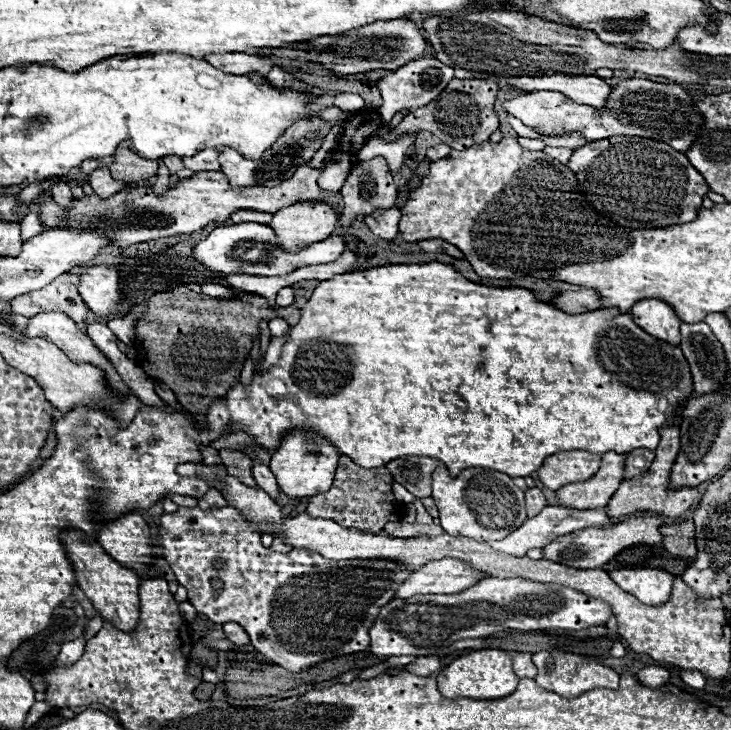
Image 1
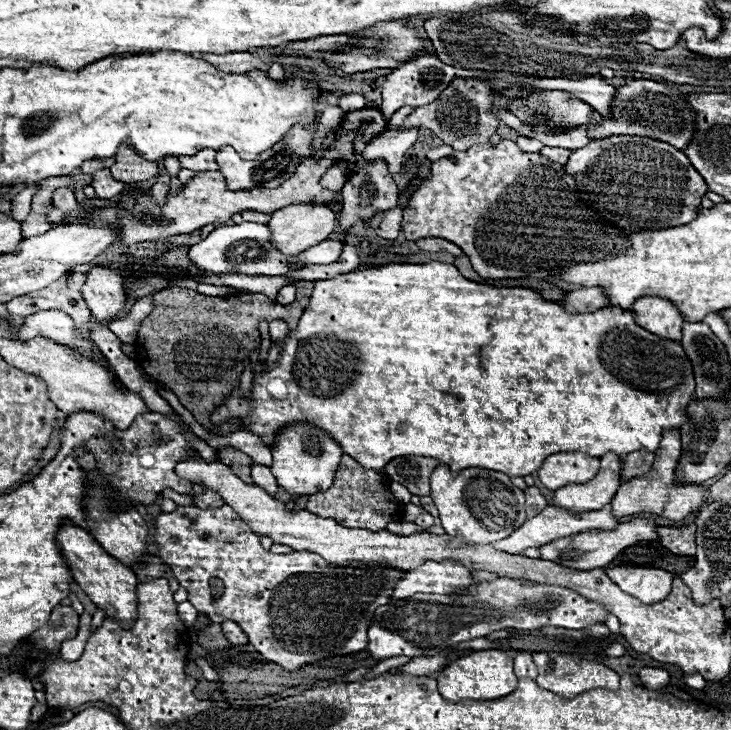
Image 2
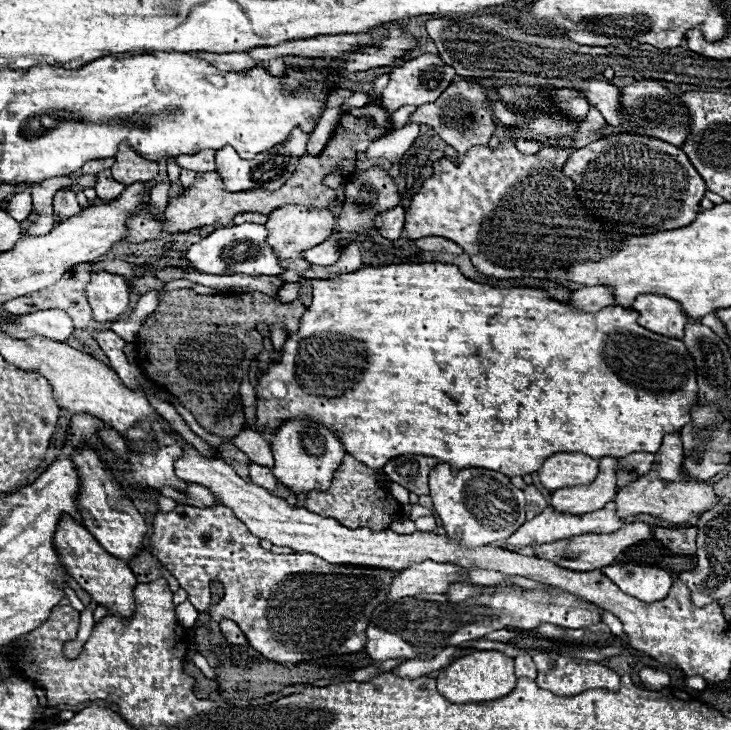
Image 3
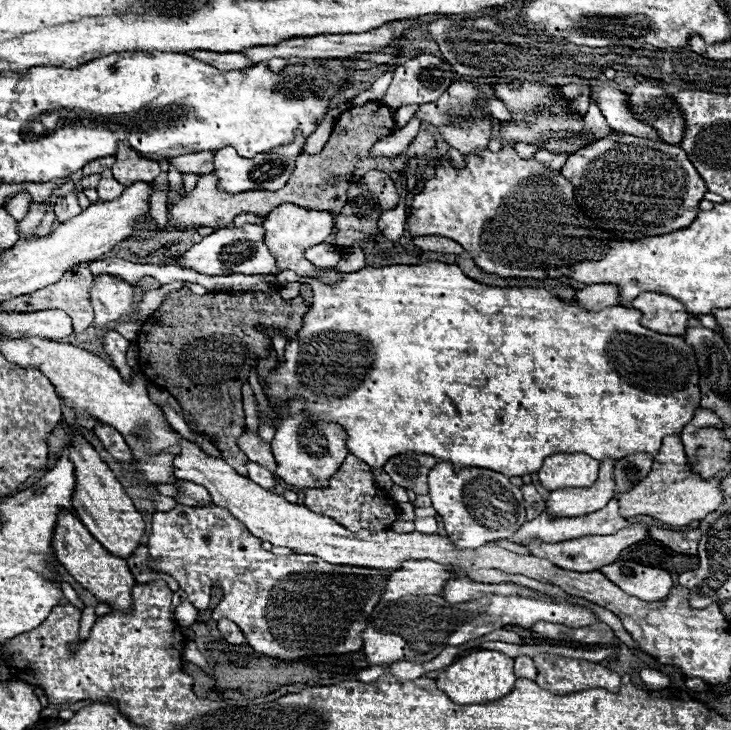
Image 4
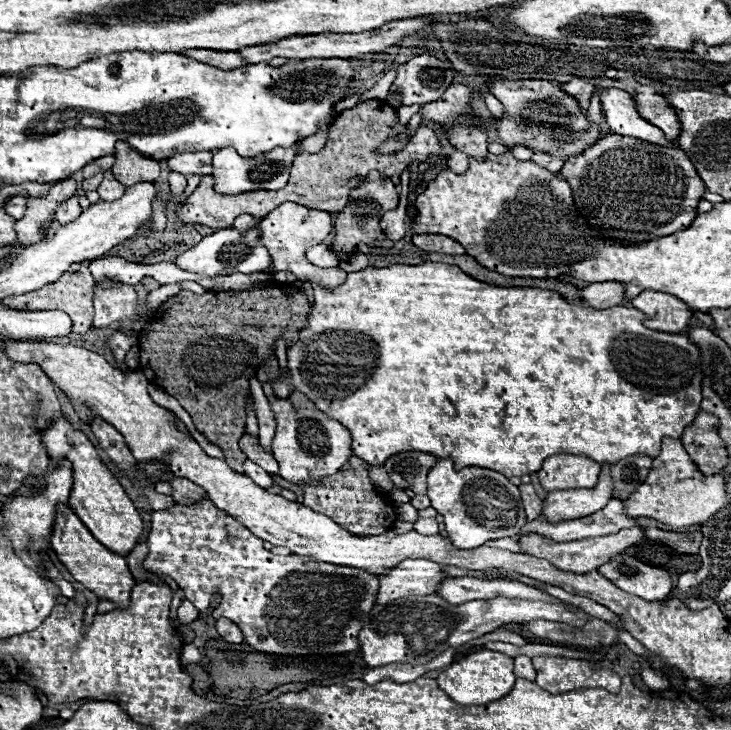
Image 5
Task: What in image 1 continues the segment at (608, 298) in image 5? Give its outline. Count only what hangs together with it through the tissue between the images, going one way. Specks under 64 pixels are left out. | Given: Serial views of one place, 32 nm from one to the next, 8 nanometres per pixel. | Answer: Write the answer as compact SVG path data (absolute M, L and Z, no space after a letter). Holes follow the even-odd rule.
M568 290L568 292L560 292L556 298L550 298L550 304L568 314L578 314L600 308L600 298L594 290L578 290L578 292Z

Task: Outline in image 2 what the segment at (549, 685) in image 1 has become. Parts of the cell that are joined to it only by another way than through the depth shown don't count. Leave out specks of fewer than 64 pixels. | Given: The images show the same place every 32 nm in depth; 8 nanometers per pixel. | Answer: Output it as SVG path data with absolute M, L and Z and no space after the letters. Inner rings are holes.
M536 652L534 664L538 666L536 684L540 688L546 688L564 698L576 698L578 694L582 694L586 690L594 690L594 688L618 690L620 676L614 670L610 670L604 664L598 664L594 660L586 660L586 658L580 658L574 654L562 654L562 652Z

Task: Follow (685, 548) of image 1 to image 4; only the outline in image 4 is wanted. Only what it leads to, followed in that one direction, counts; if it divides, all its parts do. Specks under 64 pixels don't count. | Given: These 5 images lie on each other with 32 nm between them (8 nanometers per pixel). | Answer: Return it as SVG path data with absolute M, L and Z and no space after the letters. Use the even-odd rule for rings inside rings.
M652 526L650 536L654 540L660 540L664 546L672 548L678 554L696 554L700 532L698 530L664 530L664 528Z

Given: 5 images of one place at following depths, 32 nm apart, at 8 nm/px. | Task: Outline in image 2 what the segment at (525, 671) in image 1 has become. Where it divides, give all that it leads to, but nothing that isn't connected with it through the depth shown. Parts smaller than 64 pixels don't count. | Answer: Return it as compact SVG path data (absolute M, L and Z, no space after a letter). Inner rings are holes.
M520 652L514 658L514 672L518 678L536 678L536 666L532 662L530 652Z

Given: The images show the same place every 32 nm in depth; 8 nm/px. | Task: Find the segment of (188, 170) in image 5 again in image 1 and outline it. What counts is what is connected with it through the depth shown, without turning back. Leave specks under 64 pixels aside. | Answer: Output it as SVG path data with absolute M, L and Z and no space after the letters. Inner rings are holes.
M206 148L202 152L198 152L196 156L190 158L182 158L184 166L194 170L194 172L210 172L210 170L222 170L220 162L218 162L218 150L216 148Z

